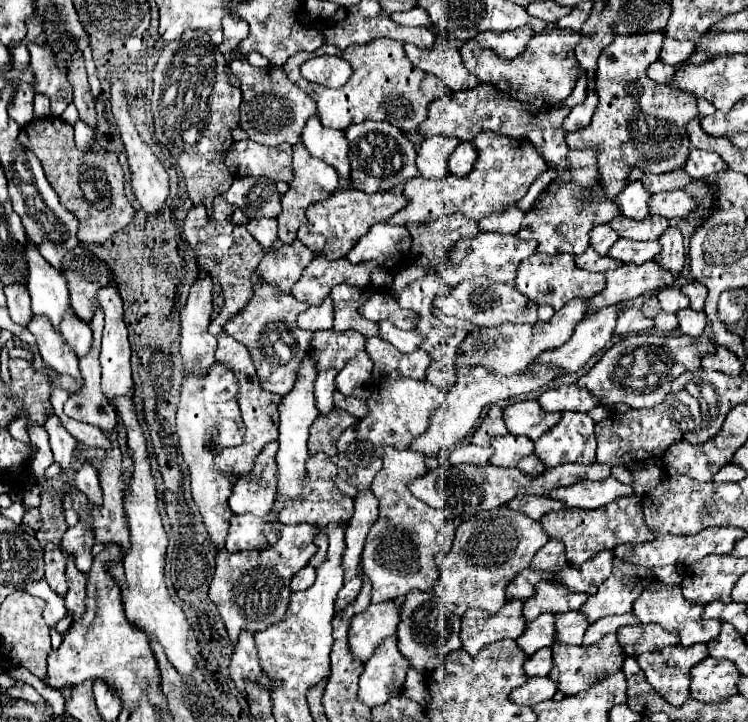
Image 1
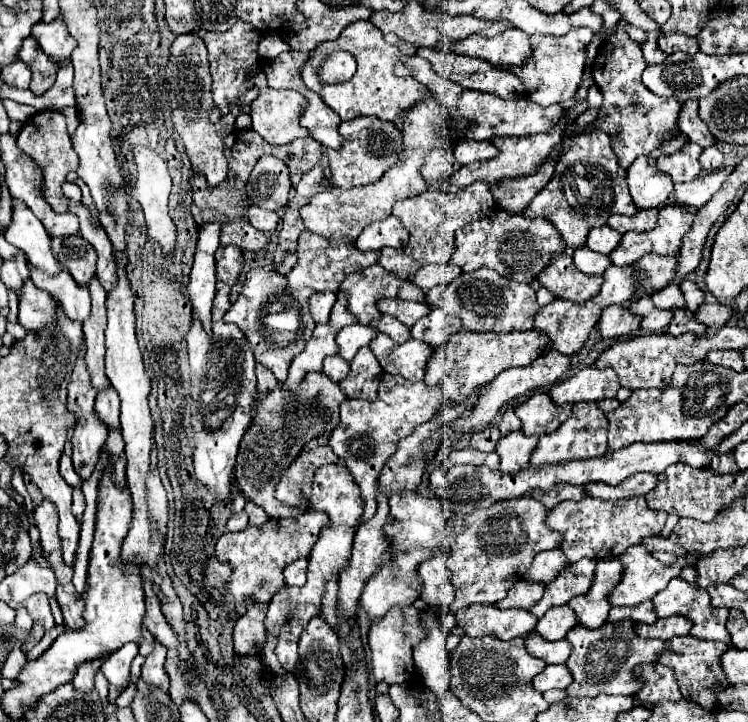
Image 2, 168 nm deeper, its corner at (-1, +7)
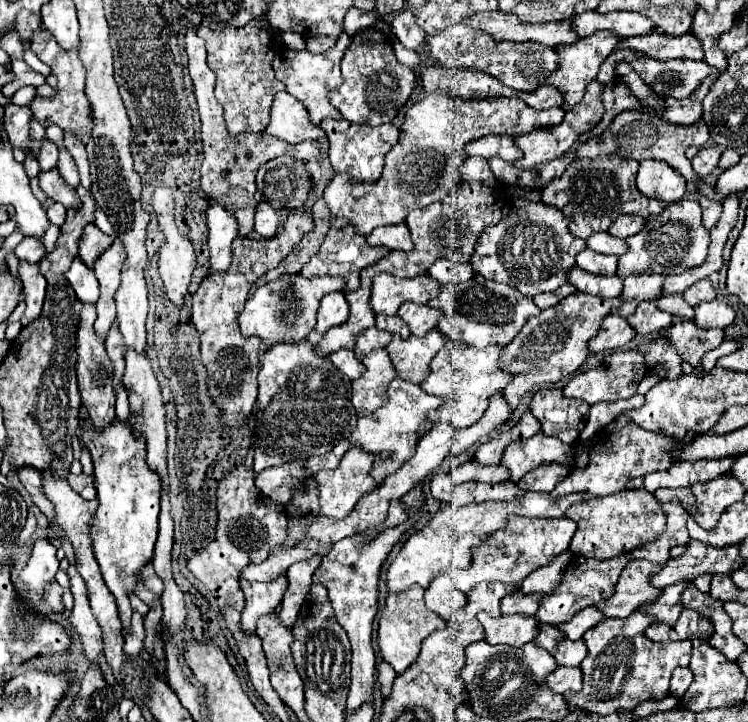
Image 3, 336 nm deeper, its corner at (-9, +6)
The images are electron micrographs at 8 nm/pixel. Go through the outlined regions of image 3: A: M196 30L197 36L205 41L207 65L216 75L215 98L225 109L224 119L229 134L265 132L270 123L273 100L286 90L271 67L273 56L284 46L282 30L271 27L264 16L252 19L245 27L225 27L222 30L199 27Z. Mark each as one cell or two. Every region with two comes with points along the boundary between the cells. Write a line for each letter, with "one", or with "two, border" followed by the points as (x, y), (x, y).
A: one

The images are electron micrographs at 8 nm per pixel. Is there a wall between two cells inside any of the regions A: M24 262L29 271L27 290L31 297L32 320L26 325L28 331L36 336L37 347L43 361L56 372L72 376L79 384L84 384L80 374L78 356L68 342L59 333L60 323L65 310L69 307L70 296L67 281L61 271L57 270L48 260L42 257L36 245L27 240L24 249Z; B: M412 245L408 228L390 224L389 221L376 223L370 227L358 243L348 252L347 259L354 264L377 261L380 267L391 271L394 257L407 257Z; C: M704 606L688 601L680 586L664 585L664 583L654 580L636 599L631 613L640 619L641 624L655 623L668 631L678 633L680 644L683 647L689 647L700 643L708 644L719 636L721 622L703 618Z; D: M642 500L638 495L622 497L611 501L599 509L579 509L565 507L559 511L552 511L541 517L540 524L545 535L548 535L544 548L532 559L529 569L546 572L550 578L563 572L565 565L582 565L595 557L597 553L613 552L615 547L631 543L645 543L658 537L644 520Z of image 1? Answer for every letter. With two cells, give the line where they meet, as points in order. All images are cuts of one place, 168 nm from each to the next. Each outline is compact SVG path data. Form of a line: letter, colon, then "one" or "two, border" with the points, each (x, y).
A: two, border (33, 315), (43, 314), (58, 330)
B: one
C: one
D: two, border (549, 540), (557, 539), (563, 545), (567, 563)

